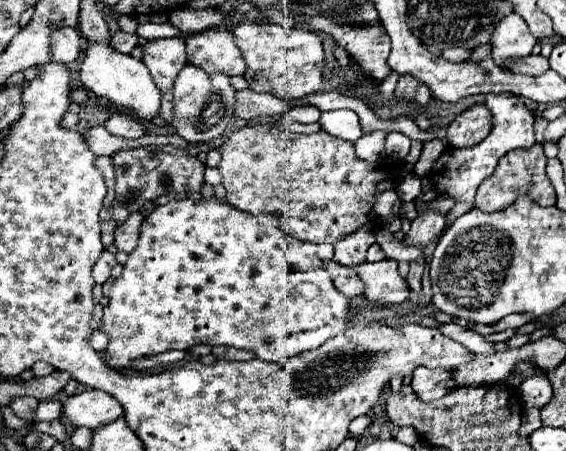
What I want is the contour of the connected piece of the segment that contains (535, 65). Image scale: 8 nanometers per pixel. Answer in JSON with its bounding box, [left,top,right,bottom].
[509,54,549,76]

